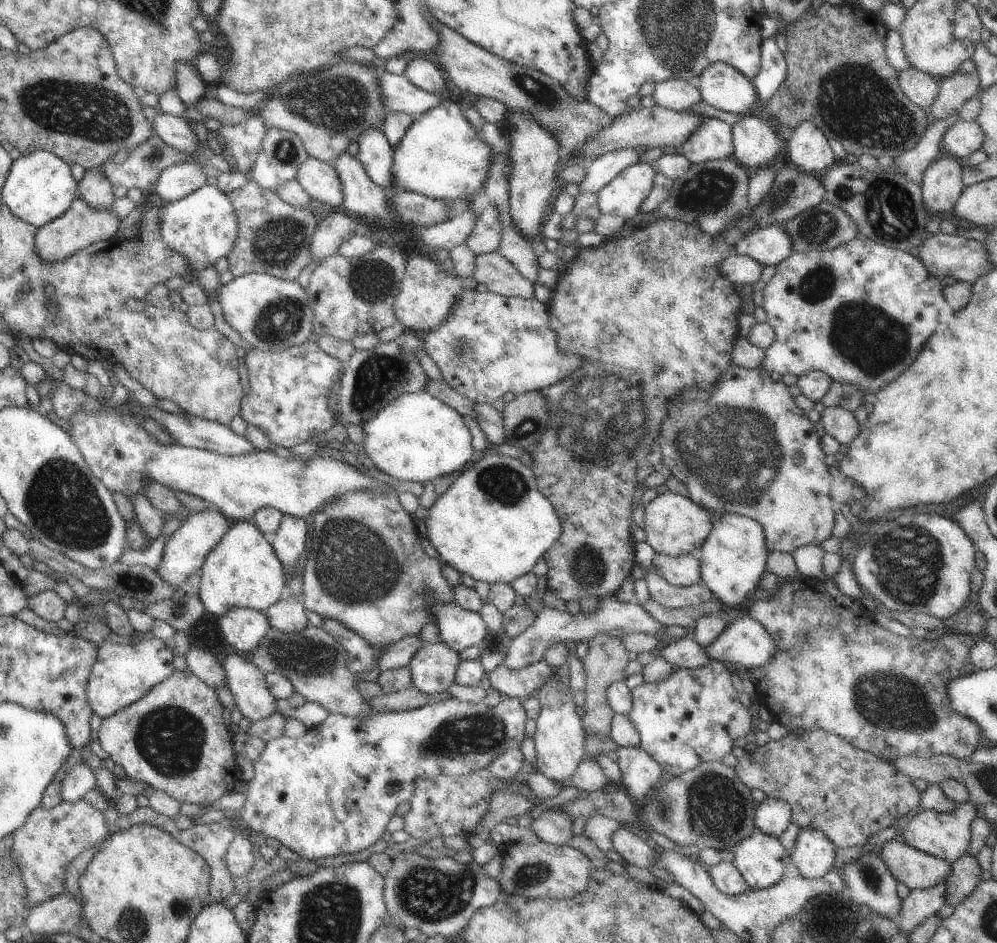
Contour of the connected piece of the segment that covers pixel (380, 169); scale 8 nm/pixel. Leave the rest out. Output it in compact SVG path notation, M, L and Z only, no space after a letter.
M378 128L364 130L357 143L360 149L356 158L364 166L372 182L389 192L394 190L395 183L392 176L394 149L383 130Z

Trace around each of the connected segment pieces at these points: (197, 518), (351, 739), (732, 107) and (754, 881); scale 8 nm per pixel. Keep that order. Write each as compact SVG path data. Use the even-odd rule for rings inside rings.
M215 506L212 509L206 508L206 510L194 513L190 517L185 518L179 529L174 531L169 539L166 540L162 561L155 570L156 574L166 584L170 584L172 588L178 590L196 570L203 568L206 558L221 542L224 534L228 533L231 524L232 522Z
M505 697L494 707L485 706L483 703L460 702L456 698L442 700L423 705L421 708L404 710L400 712L368 714L368 716L343 716L342 714L330 713L328 718L317 728L308 729L304 736L288 738L284 735L267 742L266 750L262 752L254 766L254 778L247 782L247 797L241 809L242 828L260 830L267 837L274 838L283 845L286 852L296 853L306 860L318 860L318 858L330 858L331 856L348 856L362 852L379 840L387 830L388 823L395 815L400 804L412 799L416 784L420 780L436 778L438 774L449 776L461 776L474 772L485 772L488 764L500 757L508 750L520 747L525 739L525 725L528 721L526 710L522 706L523 700Z
M724 62L708 66L696 82L701 101L724 112L747 115L757 102L752 82Z
M757 829L733 854L732 864L736 866L750 891L775 886L784 877L784 868L791 862L778 837L767 836Z

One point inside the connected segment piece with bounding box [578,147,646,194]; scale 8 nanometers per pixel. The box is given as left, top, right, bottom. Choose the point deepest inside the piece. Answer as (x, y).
(605, 168)

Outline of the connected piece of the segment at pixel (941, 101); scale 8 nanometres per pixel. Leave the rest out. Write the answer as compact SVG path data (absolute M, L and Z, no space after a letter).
M978 71L972 74L958 72L940 81L940 84L939 94L934 104L927 109L929 121L932 123L955 114L964 102L971 100L972 96L976 96L980 90Z

